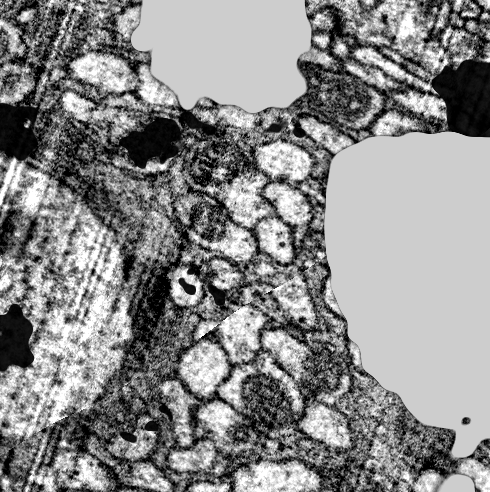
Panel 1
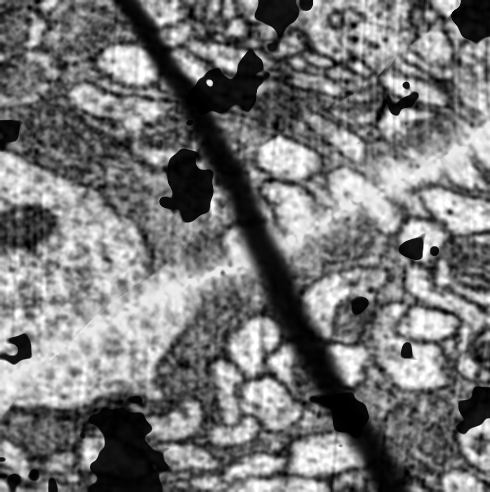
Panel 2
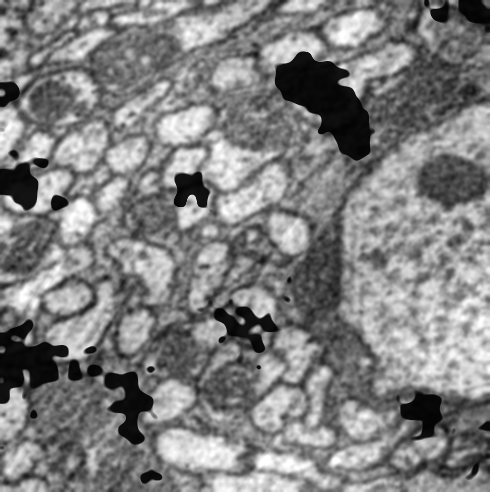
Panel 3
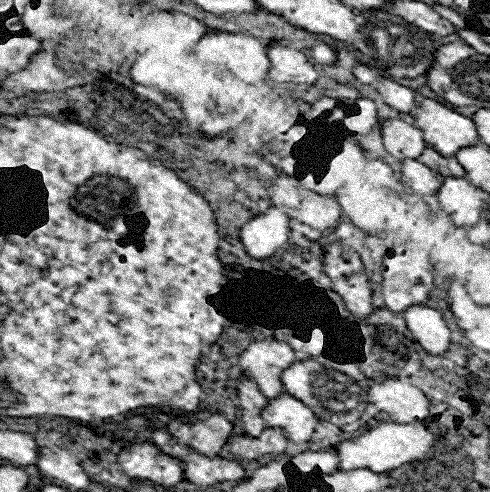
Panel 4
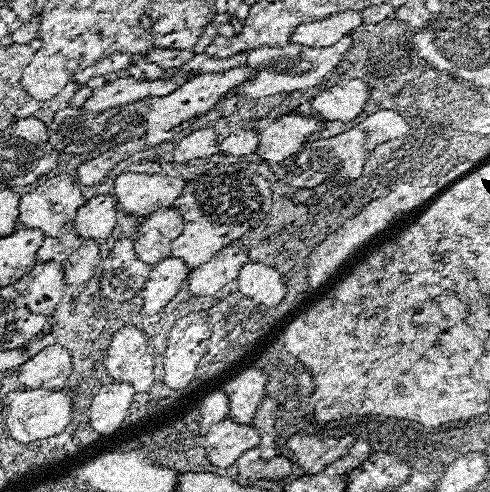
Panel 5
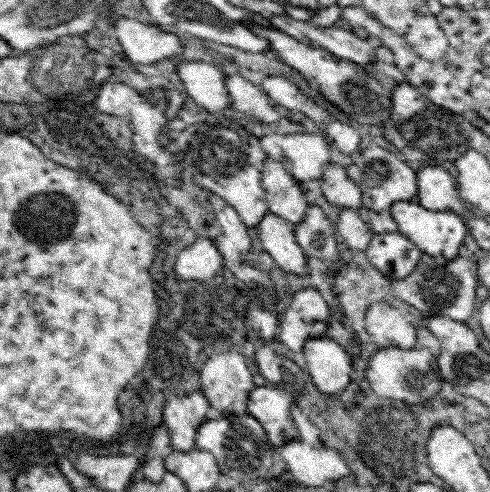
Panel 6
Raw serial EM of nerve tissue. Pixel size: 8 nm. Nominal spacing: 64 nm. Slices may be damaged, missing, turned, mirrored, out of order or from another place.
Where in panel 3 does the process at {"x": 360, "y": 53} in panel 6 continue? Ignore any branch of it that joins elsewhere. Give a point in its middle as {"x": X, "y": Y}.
{"x": 77, "y": 51}

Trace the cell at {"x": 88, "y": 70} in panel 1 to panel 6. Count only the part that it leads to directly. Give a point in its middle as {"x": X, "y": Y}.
{"x": 143, "y": 45}

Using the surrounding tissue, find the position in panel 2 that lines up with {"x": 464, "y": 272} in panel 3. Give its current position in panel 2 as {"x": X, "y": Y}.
{"x": 21, "y": 315}

